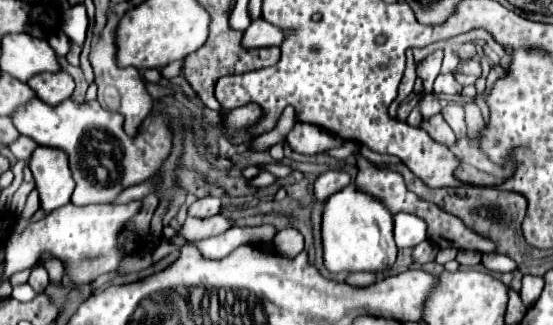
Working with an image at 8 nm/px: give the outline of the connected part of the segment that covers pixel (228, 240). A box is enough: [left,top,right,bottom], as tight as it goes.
[194,225,276,259]

